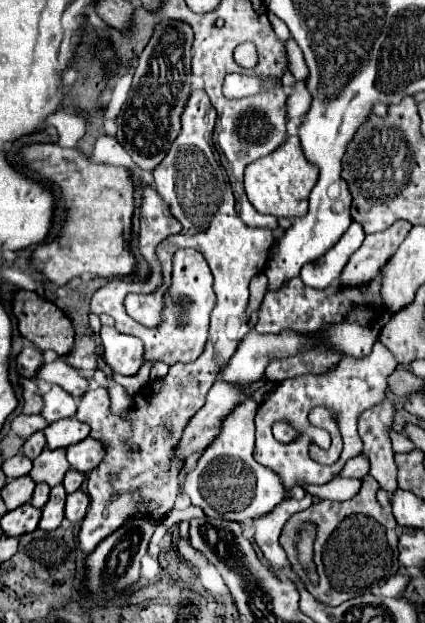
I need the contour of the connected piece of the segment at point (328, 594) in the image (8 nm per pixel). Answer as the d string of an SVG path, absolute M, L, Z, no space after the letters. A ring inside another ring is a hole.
M367 475L363 479L361 491L353 499L321 501L291 517L297 521L297 525L315 521L317 527L313 543L313 563L319 581L313 585L307 579L305 587L319 603L339 605L355 595L367 593L375 583L383 585L397 573L397 523L393 515L379 505L375 497L377 489L379 483Z

